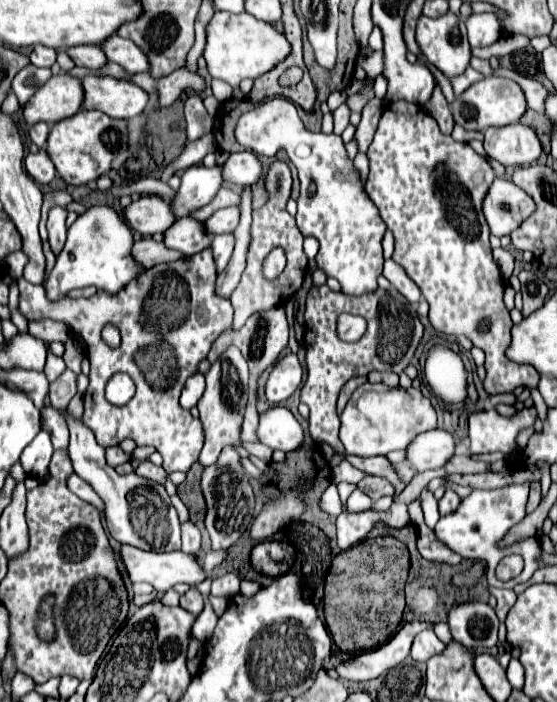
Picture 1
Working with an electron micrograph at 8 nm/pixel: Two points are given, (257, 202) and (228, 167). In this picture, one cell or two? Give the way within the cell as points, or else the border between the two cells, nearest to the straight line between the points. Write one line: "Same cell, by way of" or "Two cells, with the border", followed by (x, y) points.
Two cells, with the border (250, 189), (254, 184), (256, 184), (259, 181), (259, 179), (264, 174)

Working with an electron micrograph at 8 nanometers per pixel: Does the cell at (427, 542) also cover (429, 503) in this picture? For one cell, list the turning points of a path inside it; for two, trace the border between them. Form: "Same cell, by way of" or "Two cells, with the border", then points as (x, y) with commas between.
Two cells, with the border (420, 499), (422, 503), (422, 511), (424, 514), (425, 524), (431, 530), (434, 530)

